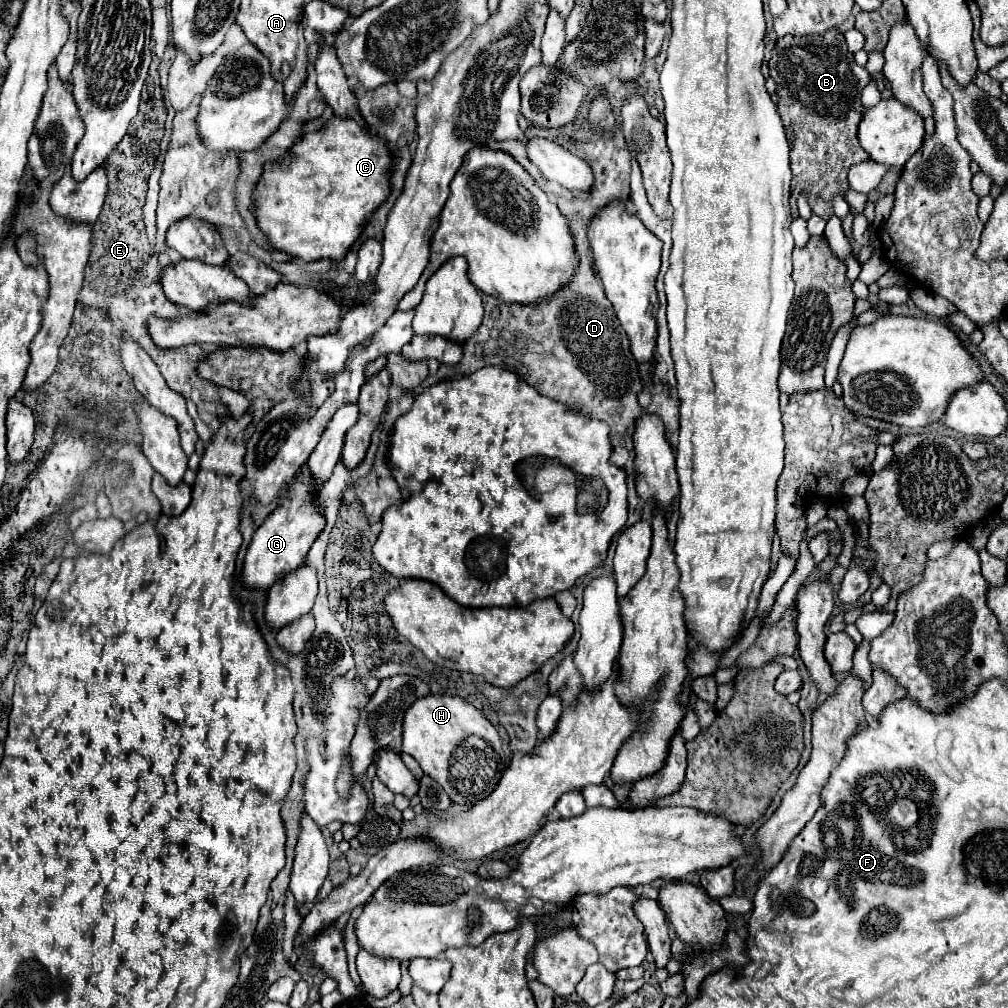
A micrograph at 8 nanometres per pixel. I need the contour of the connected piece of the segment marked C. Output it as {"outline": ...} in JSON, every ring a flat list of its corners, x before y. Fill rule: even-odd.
{"outline":[[331,117,321,129,305,133,289,149,287,157,289,161,269,161,261,181,257,181,257,191,253,193,253,213,259,229,265,233,273,249,291,257,299,257,303,261,343,259,349,247,361,235,371,213,389,195,389,155,385,145,381,145,377,137,369,135,369,131,363,133,357,121]]}

